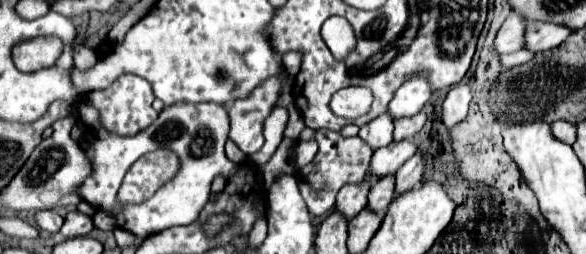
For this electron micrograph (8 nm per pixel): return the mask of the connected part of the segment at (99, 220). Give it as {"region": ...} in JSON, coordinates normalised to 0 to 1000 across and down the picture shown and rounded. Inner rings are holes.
{"region":[[[167,831],[159,854],[159,878],[164,898],[172,898],[172,906],[193,906],[200,890],[196,858],[188,835]]]}

